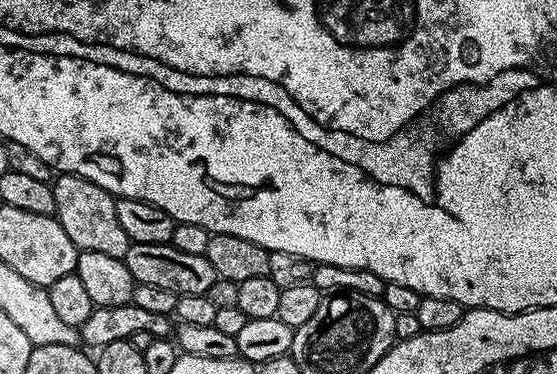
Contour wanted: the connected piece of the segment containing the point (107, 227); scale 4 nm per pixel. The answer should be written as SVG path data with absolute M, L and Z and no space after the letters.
M58 173L51 185L55 192L55 217L59 220L59 224L63 224L63 232L67 232L67 236L71 236L71 244L75 244L78 251L104 252L107 256L124 258L131 243L127 232L123 232L123 228L119 228L119 215L115 213L117 198L103 188L99 188L99 184L95 184L78 174Z

